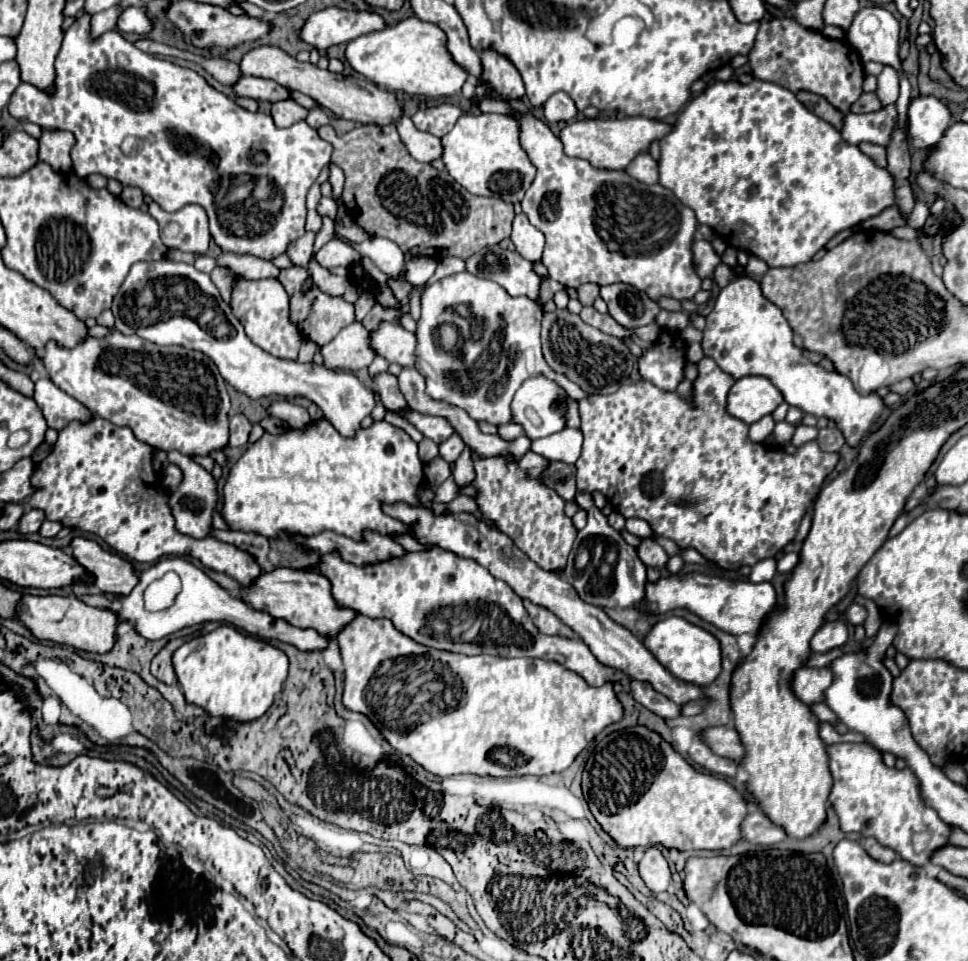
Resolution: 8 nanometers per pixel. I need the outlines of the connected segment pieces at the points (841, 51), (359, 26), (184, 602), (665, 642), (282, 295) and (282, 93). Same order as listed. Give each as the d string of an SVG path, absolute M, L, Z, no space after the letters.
M787 15L769 23L761 23L753 51L749 51L747 57L757 79L771 81L793 93L801 89L817 93L841 113L847 113L863 93L861 85L865 73L859 53L845 41L827 39L819 31L801 27L793 17Z
M329 7L313 13L299 29L299 39L313 45L319 53L325 53L333 45L347 43L359 35L379 31L385 27L385 19L375 11L347 11Z
M167 557L167 559L161 559L157 561L155 565L151 565L147 571L175 571L179 577L181 577L181 593L175 601L173 607L165 609L165 611L159 611L159 613L149 613L143 609L143 589L145 589L145 571L139 575L139 581L135 585L135 589L127 595L115 595L115 601L121 603L121 609L117 611L117 615L121 619L125 619L127 623L133 623L135 631L139 635L143 635L145 639L161 639L161 637L167 637L179 629L185 629L185 627L191 627L191 625L197 625L197 623L205 623L205 621L223 621L223 623L231 623L239 629L245 629L247 633L251 635L257 635L257 637L263 637L263 639L279 639L283 643L289 643L289 645L295 645L297 649L301 651L317 651L317 649L323 649L327 647L329 639L319 635L317 631L313 629L299 629L299 627L293 627L289 623L285 623L285 619L277 619L277 617L271 617L271 615L265 615L263 611L253 611L253 607L249 607L245 601L239 601L239 599L233 599L223 587L219 587L213 579L209 579L199 567L195 567L193 563L181 559L181 557Z
M671 615L671 617L657 621L651 627L651 631L647 633L647 637L643 639L643 643L665 669L669 669L677 679L683 679L687 683L705 687L705 685L713 683L721 671L719 641L705 629L685 621L683 617Z
M237 277L237 285L231 291L231 311L239 319L239 323L245 327L247 337L267 351L273 357L295 361L299 347L301 347L301 333L297 331L297 325L289 319L289 295L285 287L276 278L261 279L261 281L249 281L245 277Z
M243 75L233 85L233 91L239 97L251 97L251 99L269 101L269 103L291 99L291 91L285 89L285 87L281 87L279 83L269 81L269 79L259 79L259 77L247 77L247 75Z

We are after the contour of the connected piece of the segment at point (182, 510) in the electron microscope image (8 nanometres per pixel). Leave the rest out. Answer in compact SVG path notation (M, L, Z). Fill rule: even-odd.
M169 451L167 459L169 463L179 465L183 471L183 483L169 495L169 507L177 521L177 531L195 539L203 539L211 531L211 519L217 511L217 483L209 471L205 471L201 465L191 461L191 457L181 455L179 451Z

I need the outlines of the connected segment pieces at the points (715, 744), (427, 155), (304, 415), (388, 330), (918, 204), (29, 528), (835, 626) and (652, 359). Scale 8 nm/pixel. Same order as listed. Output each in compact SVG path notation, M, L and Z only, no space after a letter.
M707 727L701 731L703 743L711 747L715 755L729 757L737 763L743 759L743 747L739 741L739 735L735 729L725 729L725 727Z
M405 117L399 121L397 131L401 135L401 143L405 143L405 149L413 155L413 159L421 161L421 163L429 163L433 159L441 157L441 141L439 137L419 131L411 117Z
M287 399L271 401L269 407L267 407L267 415L273 417L273 419L281 419L291 429L305 429L311 423L307 409L301 407L301 405L295 405Z
M379 323L377 331L369 331L369 347L385 357L387 363L413 367L415 363L415 335L395 323Z
M916 201L911 214L909 226L921 229L929 216L930 207L921 201Z
M25 509L25 515L19 519L19 533L27 535L27 533L37 533L41 523L45 521L45 513L39 509Z
M843 621L825 623L817 629L817 633L811 639L811 651L813 653L829 653L835 647L841 647L847 641L847 625Z
M661 329L653 347L639 357L639 373L645 381L661 387L661 391L675 391L683 381L685 361L685 341L679 331Z

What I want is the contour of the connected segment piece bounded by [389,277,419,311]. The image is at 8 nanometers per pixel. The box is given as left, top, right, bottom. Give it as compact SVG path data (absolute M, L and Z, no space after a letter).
M401 277L399 281L391 281L391 279L389 279L389 285L391 285L395 297L403 303L403 311L409 311L409 297L407 297L407 295L409 295L411 289L419 289L419 287L409 285L409 283L405 281L405 277Z

